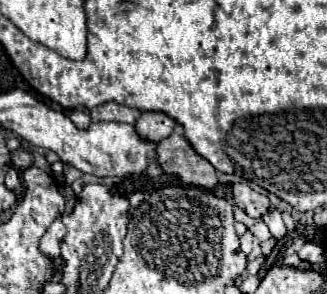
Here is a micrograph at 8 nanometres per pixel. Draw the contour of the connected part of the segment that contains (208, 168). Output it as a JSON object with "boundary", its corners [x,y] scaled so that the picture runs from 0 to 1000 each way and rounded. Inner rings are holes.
{"boundary":[[[541,422],[529,456],[486,483],[480,551],[517,592],[535,592],[560,626],[590,626],[645,646],[664,626],[664,592],[645,551],[609,531],[560,456],[560,429]]]}

